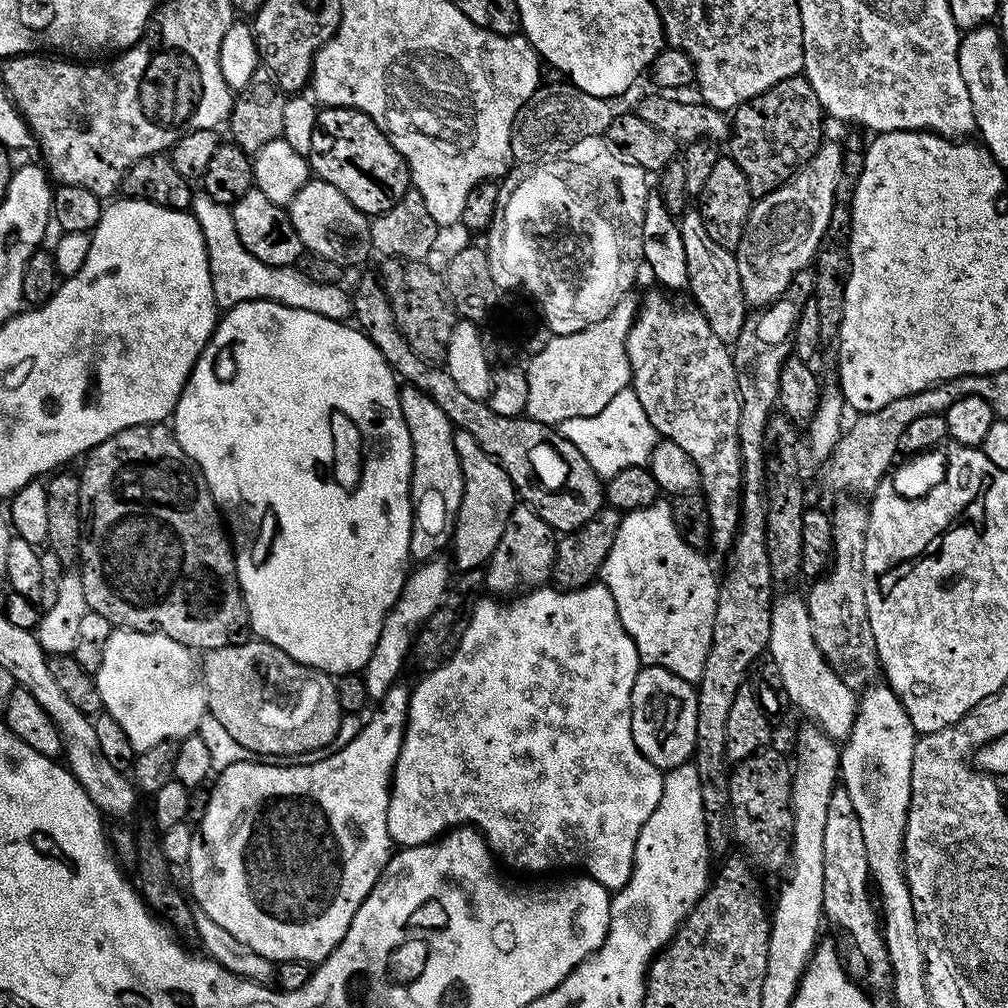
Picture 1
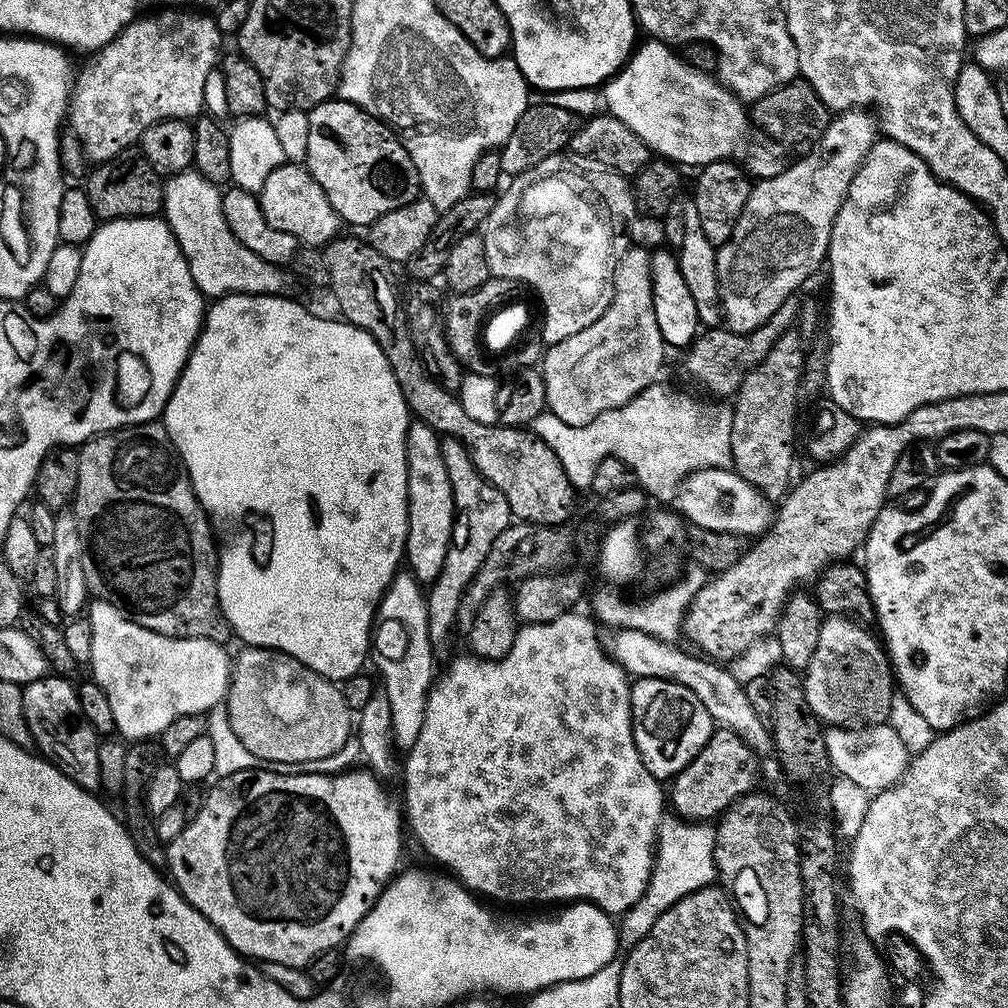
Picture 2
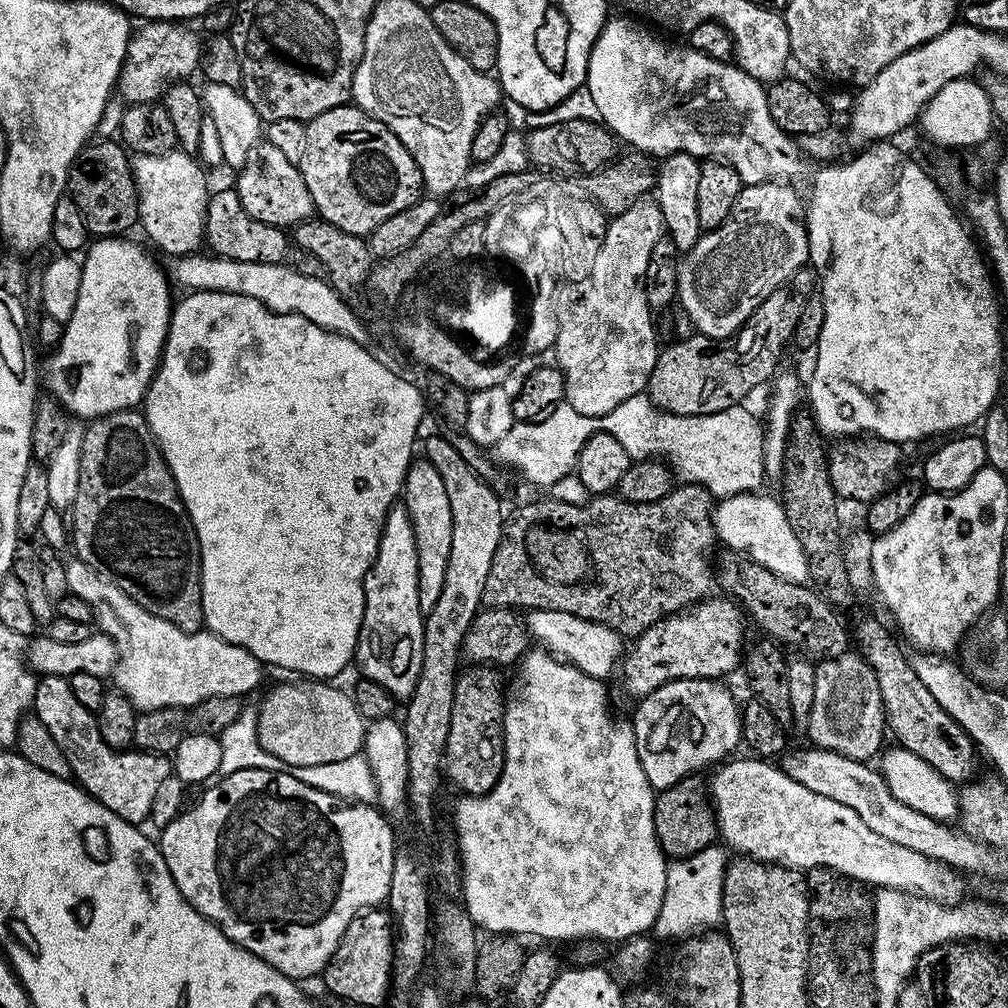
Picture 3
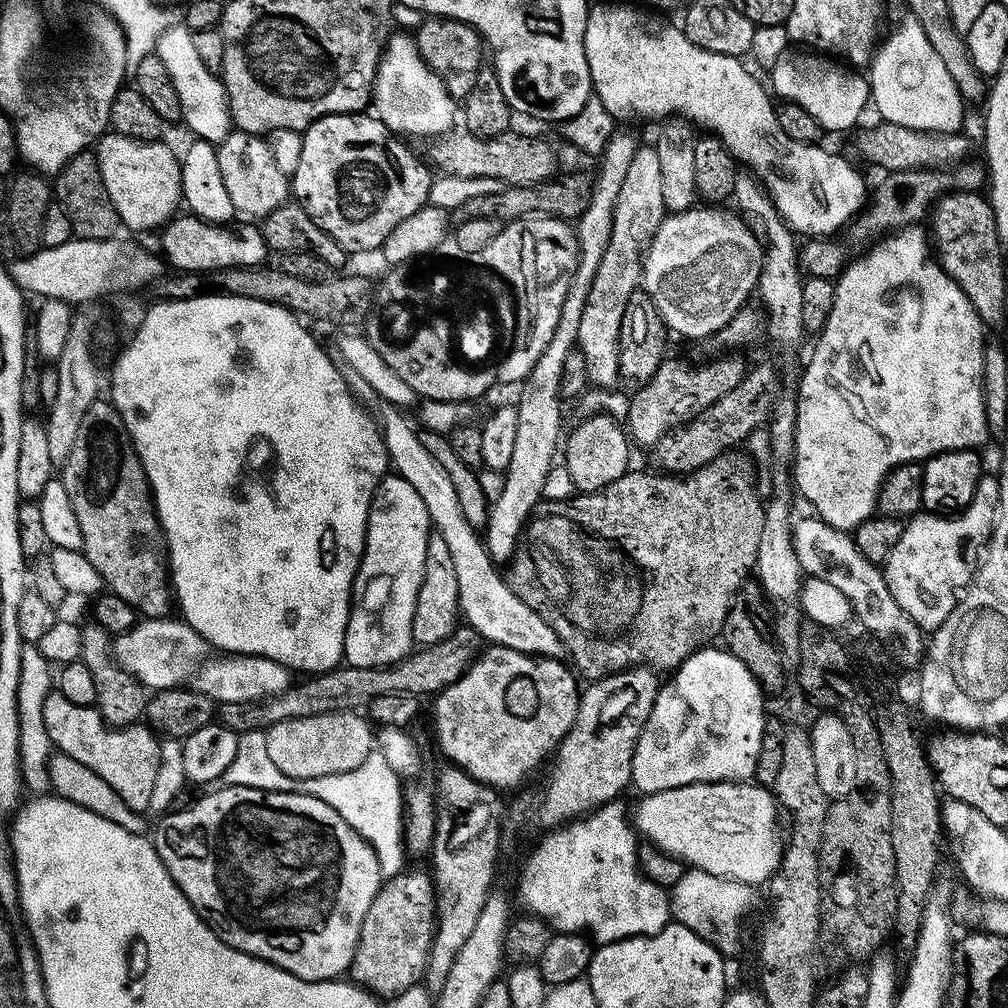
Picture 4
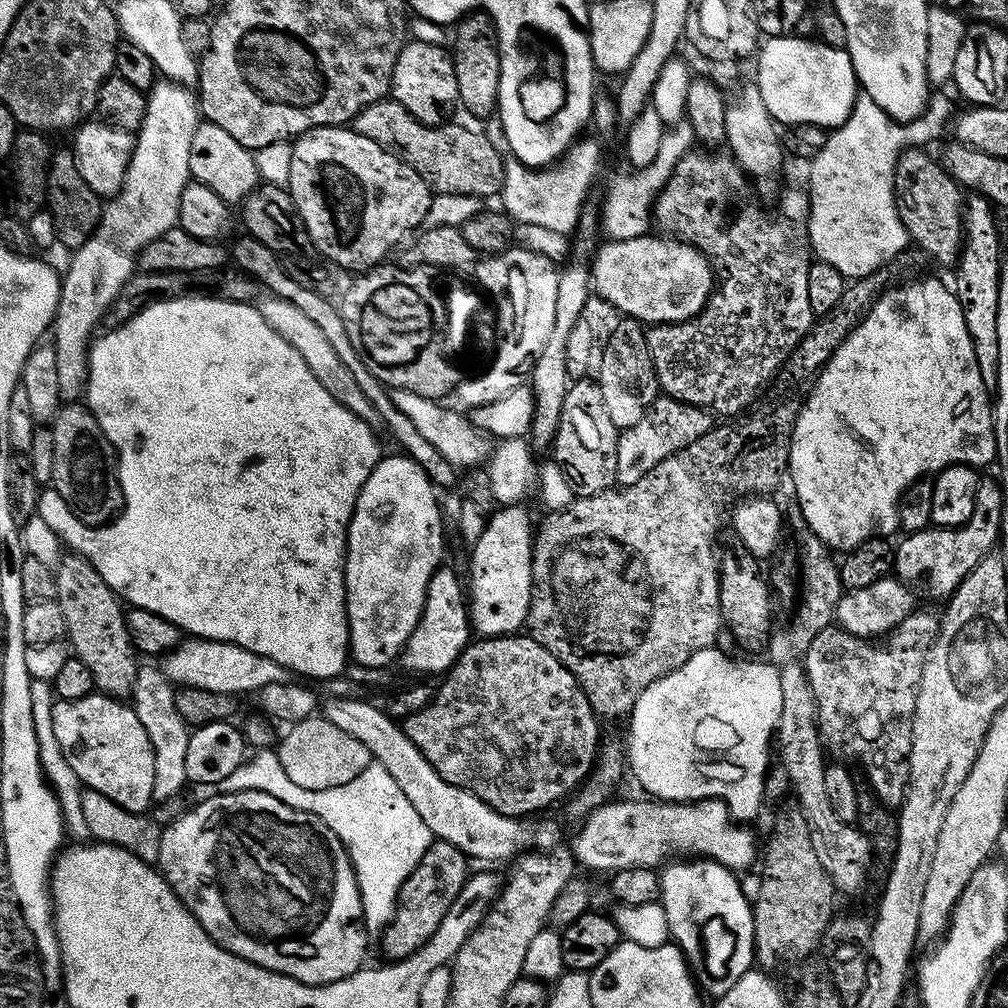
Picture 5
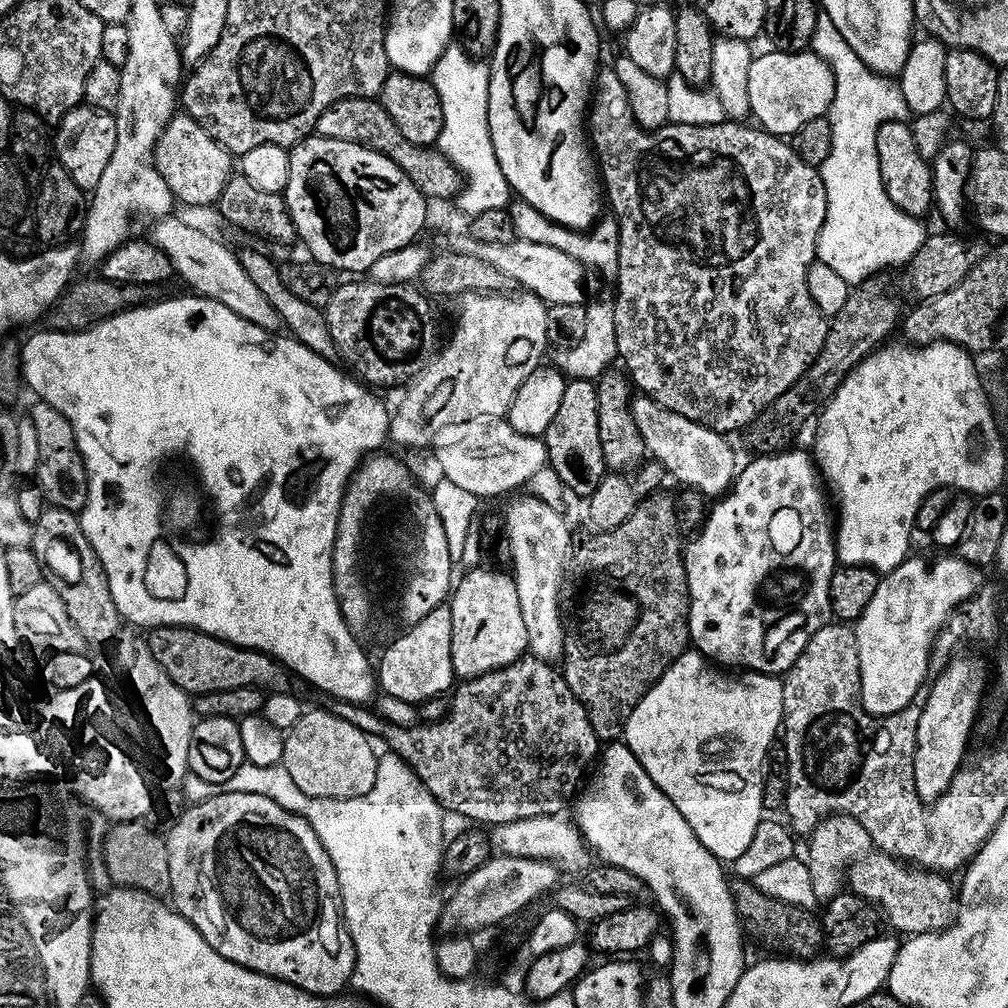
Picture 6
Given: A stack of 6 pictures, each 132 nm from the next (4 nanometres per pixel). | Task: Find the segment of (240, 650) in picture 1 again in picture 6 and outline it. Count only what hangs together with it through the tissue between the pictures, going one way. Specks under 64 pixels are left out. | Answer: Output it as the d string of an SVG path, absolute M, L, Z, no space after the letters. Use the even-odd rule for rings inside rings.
M308 710L294 727L287 729L282 767L294 778L302 794L331 800L354 798L366 794L374 786L378 752L372 749L372 744L365 732L338 718L335 711Z

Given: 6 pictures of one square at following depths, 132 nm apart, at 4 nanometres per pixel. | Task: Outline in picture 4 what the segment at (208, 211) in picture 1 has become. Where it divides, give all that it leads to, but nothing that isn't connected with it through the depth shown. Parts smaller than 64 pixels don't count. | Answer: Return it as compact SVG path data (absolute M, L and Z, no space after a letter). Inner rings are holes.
M105 134L100 137L94 148L98 158L98 166L102 170L102 182L106 186L106 194L110 194L110 202L114 202L114 210L118 214L121 225L132 232L148 232L151 228L163 229L164 225L177 215L181 207L180 163L178 156L171 152L160 140L135 140L129 136Z

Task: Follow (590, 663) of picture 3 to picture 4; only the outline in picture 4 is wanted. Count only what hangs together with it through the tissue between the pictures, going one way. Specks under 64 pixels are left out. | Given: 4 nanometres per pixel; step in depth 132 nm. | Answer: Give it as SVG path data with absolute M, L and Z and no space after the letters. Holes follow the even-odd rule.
M353 371L347 373L346 379L353 396L370 406L371 411L378 417L388 459L395 475L406 478L406 482L410 482L410 486L418 490L422 502L426 502L426 510L432 519L434 531L442 534L442 539L446 541L446 547L450 550L458 573L460 611L463 619L468 619L465 620L467 627L474 629L489 645L501 644L510 650L527 652L529 656L534 657L563 657L566 649L560 641L560 635L526 602L522 602L518 594L508 589L501 569L496 561L490 558L488 549L484 546L481 533L472 528L470 522L466 522L462 506L458 506L458 494L454 494L454 482L450 482L450 474L440 464L440 456L432 453L416 437L411 422L403 416L405 413L399 407L393 407L384 399L379 399L366 379Z

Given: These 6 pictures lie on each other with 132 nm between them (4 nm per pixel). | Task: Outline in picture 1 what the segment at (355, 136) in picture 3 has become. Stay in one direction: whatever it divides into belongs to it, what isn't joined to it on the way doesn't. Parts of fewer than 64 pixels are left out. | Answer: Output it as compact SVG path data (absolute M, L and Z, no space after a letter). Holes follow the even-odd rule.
M321 107L316 113L314 138L307 161L319 179L338 186L358 210L371 218L390 210L410 190L408 164L366 114L353 108Z

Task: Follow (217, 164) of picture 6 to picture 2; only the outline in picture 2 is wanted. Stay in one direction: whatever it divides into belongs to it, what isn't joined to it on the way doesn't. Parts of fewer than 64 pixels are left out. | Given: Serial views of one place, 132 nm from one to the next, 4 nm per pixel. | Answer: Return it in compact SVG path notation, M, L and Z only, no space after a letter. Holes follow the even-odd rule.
M282 163L262 186L258 194L260 209L277 230L286 230L286 234L294 234L301 245L309 248L323 249L331 240L342 232L342 221L339 214L330 206L330 198L326 198L326 190L318 186L318 182L308 173L307 167Z

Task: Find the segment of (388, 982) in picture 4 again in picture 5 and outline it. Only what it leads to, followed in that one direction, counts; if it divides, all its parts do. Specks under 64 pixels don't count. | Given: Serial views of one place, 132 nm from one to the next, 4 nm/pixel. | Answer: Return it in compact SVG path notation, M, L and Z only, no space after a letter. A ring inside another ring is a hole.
M433 839L418 866L408 875L399 890L396 912L392 922L385 925L381 933L382 950L389 961L404 960L412 955L438 930L454 899L461 893L462 886L470 875L469 859L460 848L445 840Z

